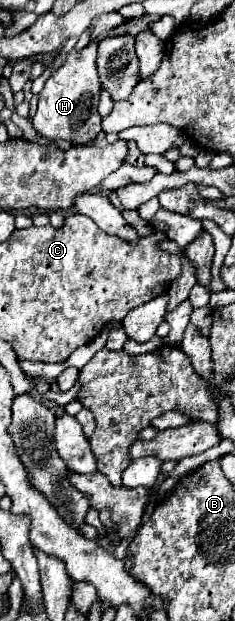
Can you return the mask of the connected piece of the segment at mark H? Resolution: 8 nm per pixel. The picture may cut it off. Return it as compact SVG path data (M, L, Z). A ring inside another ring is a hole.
M133 18L129 20L128 22L124 22L119 26L119 30L110 30L110 32L106 32L106 34L102 34L100 38L97 38L96 40L90 42L84 50L72 50L70 54L68 54L68 58L66 58L66 62L46 80L46 84L44 84L44 90L38 94L38 110L36 110L36 114L34 114L34 118L32 118L32 124L34 124L34 128L44 136L44 138L48 138L48 140L68 140L68 142L72 142L74 146L88 146L88 144L92 144L94 142L94 138L96 138L96 134L102 130L100 128L100 114L98 114L98 94L100 94L100 80L98 80L98 71L96 67L96 60L97 60L97 49L98 49L98 43L100 40L103 40L104 38L107 37L112 37L112 36L119 36L119 35L124 35L124 34L130 34L130 35L136 35L139 32L134 32L134 27L138 27L140 29L140 24L136 24L136 22L132 22L132 20L136 20L136 18Z

